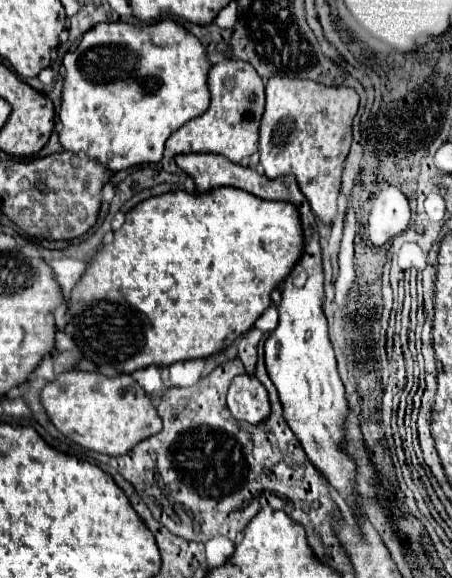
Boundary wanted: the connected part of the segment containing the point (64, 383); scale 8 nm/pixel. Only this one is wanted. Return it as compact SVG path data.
M67 371L41 391L41 401L53 425L71 441L105 455L125 455L141 439L163 429L151 397L131 375L105 377L101 373Z

